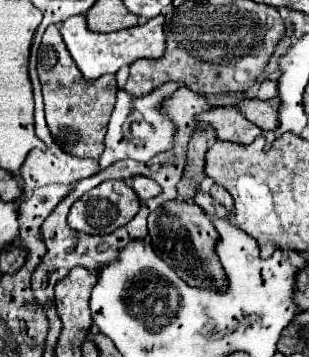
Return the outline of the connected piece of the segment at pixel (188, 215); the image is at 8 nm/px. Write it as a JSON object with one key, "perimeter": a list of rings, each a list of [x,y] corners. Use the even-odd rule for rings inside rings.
{"perimeter":[[[182,200],[166,202],[160,210],[148,216],[148,232],[152,238],[154,252],[176,270],[176,274],[194,288],[214,288],[226,290],[226,274],[220,266],[220,258],[216,254],[218,232],[212,220],[200,210],[196,204],[188,204]]]}

